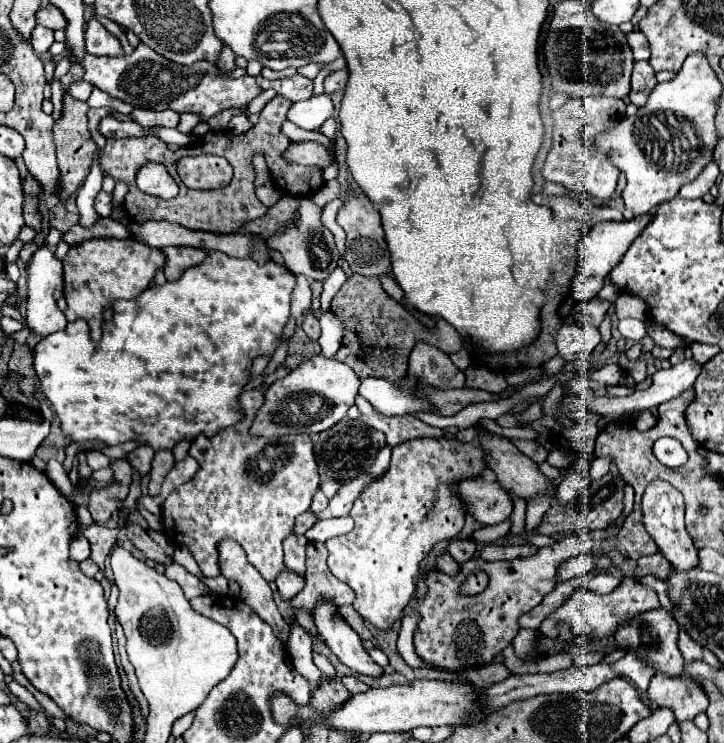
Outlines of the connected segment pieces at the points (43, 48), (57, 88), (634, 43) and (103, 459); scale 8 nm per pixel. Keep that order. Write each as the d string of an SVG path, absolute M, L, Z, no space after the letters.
M36 25L32 31L32 37L30 37L30 43L38 55L46 53L50 49L50 45L54 43L54 31L46 29L42 25Z
M54 79L52 81L52 103L54 103L54 121L60 121L62 119L62 105L64 105L64 89L60 85L60 79Z
M632 31L632 33L628 33L626 39L628 39L628 45L630 45L630 49L632 49L636 61L640 61L640 59L650 59L648 41L646 41L646 37L644 37L640 31Z
M86 451L86 459L92 469L102 469L102 467L110 465L110 459L100 451Z

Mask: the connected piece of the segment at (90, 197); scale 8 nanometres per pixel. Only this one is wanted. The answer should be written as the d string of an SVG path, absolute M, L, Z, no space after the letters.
M96 157L93 159L90 172L76 197L76 205L80 211L80 225L92 227L100 217L94 213L94 200L96 195L102 190L103 175Z

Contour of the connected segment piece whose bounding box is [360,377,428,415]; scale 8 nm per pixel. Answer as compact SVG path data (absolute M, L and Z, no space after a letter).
M366 377L360 385L360 395L368 399L374 409L382 411L384 415L408 415L416 411L428 411L428 403L410 397L408 393L396 389L386 379Z

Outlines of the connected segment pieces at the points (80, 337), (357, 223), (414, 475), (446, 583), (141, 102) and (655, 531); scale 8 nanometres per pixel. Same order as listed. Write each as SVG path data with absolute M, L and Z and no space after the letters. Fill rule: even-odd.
M218 251L208 253L204 265L190 267L188 271L184 271L184 275L178 281L166 283L162 287L152 285L144 293L140 293L140 297L136 297L132 301L124 301L124 299L116 301L114 303L114 317L112 317L112 321L104 323L100 343L94 343L90 339L90 329L88 329L88 323L84 319L68 323L66 329L44 337L34 347L34 369L38 373L40 391L52 403L52 409L56 411L56 415L62 423L64 435L76 443L100 439L106 445L118 445L118 443L124 443L128 439L140 437L140 443L146 443L154 451L158 451L158 449L172 449L180 439L192 441L198 433L206 433L208 437L212 437L216 431L240 421L242 413L240 413L240 405L238 405L238 395L248 381L252 359L258 355L270 355L278 347L278 339L280 339L282 329L290 317L290 293L292 293L292 289L294 289L294 275L286 267L282 267L274 261L260 267L252 259L234 259L234 257L226 257L224 253L218 253Z
M348 197L344 207L338 213L338 225L346 231L346 255L344 259L350 263L354 273L360 273L364 277L382 277L390 275L390 253L388 245L384 241L384 229L380 221L380 213L370 203L368 197Z
M414 439L398 445L392 449L390 469L384 477L370 483L360 497L354 501L352 519L354 529L348 535L334 537L326 541L328 549L328 567L330 571L348 583L356 599L352 607L360 613L362 619L372 623L378 631L390 631L396 619L402 617L404 609L414 597L416 591L416 577L420 573L420 561L430 553L430 549L444 539L452 539L464 527L464 505L460 499L450 491L450 483L464 477L478 477L480 471L486 467L482 461L482 451L474 443L460 443L458 439Z
M580 533L564 537L550 547L538 549L536 555L526 559L512 561L482 561L470 559L460 565L460 573L456 577L448 577L442 571L434 569L428 573L428 595L418 603L418 613L422 615L418 629L414 633L414 647L418 657L444 673L460 673L474 667L484 667L494 661L498 653L502 653L514 635L518 633L518 619L536 607L546 593L550 593L556 585L556 565L566 561L568 557L576 557L582 553L590 553L592 535ZM474 571L484 571L490 579L488 587L472 597L464 597L460 593L460 583L464 577Z
M138 45L132 55L124 57L98 57L86 53L80 61L84 69L84 81L100 87L110 97L116 97L132 107L146 107L154 111L172 109L176 113L196 113L202 123L208 123L210 117L220 113L222 109L242 109L254 97L262 93L256 81L248 75L240 79L222 79L216 77L218 67L208 61L198 61L192 67L172 65L172 61L160 57L148 45Z
M662 479L650 481L642 495L642 517L648 535L658 545L658 553L662 553L672 563L674 569L682 571L698 565L698 551L692 545L692 539L684 527L684 499L676 487L672 487L668 481Z

